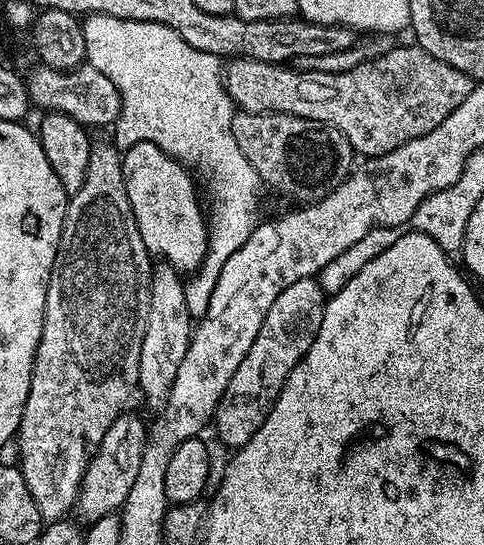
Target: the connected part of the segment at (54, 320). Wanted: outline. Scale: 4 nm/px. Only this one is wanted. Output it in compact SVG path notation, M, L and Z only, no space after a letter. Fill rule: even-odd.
M99 141L93 142L90 149L90 161L86 164L86 181L82 181L82 189L78 189L78 193L74 193L70 196L68 201L68 212L64 218L64 224L62 225L62 233L60 234L60 244L56 250L56 260L52 266L52 272L50 273L50 281L48 282L48 292L46 293L46 305L44 306L44 324L42 325L42 337L40 338L40 344L36 350L36 356L34 357L34 365L32 366L32 380L30 381L30 393L26 397L26 405L24 406L24 412L20 418L20 430L18 432L18 443L20 439L20 460L18 460L18 466L22 477L26 481L26 489L30 489L30 497L34 497L34 505L38 505L38 513L41 520L44 521L60 521L65 518L64 515L73 510L76 505L76 498L80 492L80 486L82 485L82 477L86 473L86 469L90 465L92 460L92 454L98 449L98 445L102 445L102 437L106 437L106 429L110 429L110 425L114 425L114 421L125 410L124 407L128 403L128 398L131 397L132 391L137 390L138 387L138 357L142 357L142 337L146 337L146 321L148 320L148 306L150 305L150 293L148 292L148 284L152 281L152 269L154 266L153 256L148 254L146 245L142 241L142 233L138 233L138 225L134 221L134 213L130 209L130 201L128 200L128 194L126 193L126 185L124 184L124 164L122 162L121 152L111 142L99 143Z

